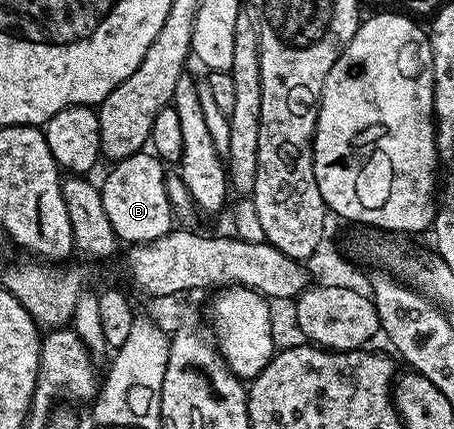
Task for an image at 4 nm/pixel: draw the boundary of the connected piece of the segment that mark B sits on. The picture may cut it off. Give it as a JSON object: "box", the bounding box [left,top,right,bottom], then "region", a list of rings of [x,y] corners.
{"box":[100,151,170,245],"region":[[[143,151],[128,155],[128,159],[117,162],[103,181],[100,192],[104,211],[116,231],[119,242],[130,245],[145,245],[170,232],[170,193],[166,190],[166,169],[163,161],[153,152]]]}

